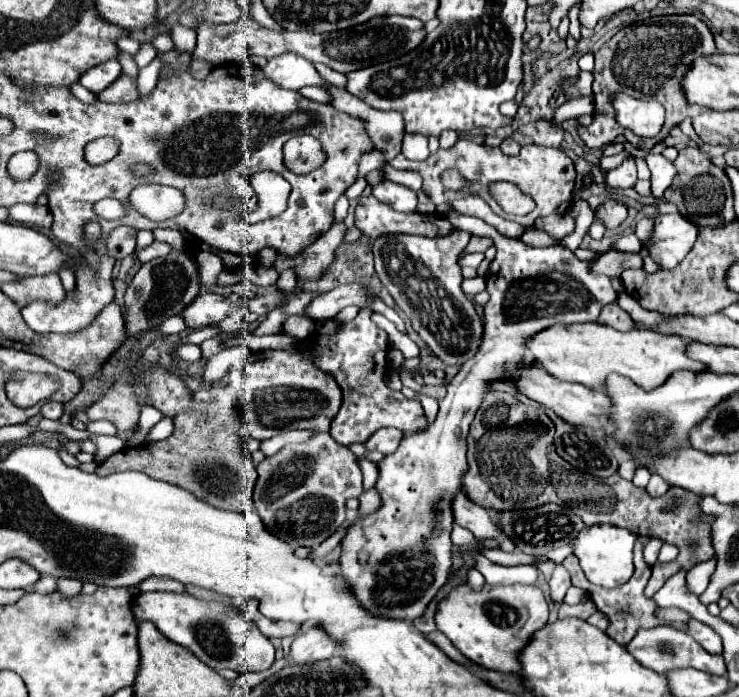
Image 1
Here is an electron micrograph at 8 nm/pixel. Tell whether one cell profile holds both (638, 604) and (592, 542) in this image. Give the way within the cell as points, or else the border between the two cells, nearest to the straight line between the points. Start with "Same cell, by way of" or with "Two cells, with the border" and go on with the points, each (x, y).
Two cells, with the border (572, 554), (579, 558), (581, 569), (583, 569), (589, 581), (605, 588), (614, 588), (626, 583), (634, 574), (633, 551)

